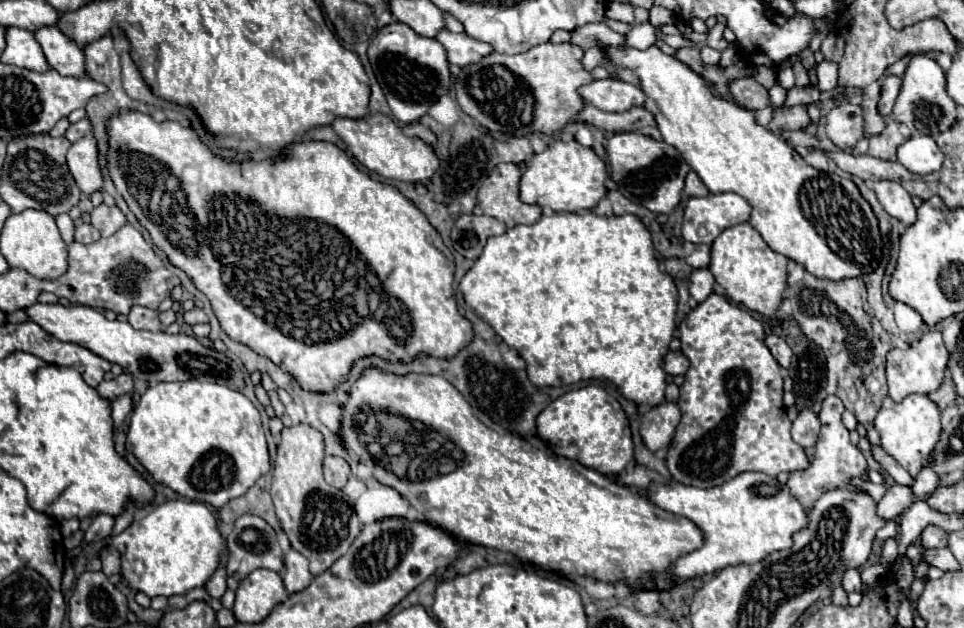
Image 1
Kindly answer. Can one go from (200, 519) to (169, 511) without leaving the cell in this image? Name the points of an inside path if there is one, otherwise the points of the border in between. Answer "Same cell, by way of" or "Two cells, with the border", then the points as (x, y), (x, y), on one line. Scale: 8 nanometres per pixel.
Same cell, by way of (185, 516)

